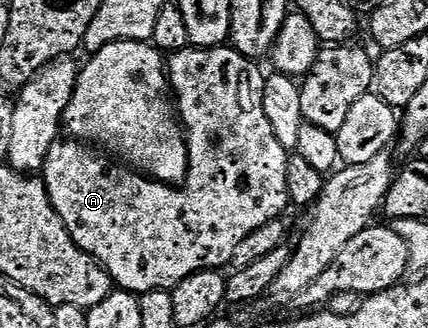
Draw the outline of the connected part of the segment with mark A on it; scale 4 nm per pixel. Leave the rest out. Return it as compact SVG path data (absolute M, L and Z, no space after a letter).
M188 47L180 49L178 53L170 54L169 80L174 96L181 106L181 117L185 122L185 132L187 134L187 180L178 187L166 185L164 181L154 180L126 164L112 159L106 152L74 139L60 139L49 151L47 162L41 170L41 179L47 184L47 194L57 211L57 215L61 215L61 219L67 224L67 230L73 239L73 243L77 243L77 247L81 247L89 256L94 257L106 269L112 282L120 290L136 295L142 295L154 289L170 291L175 288L177 283L181 283L181 279L189 279L189 275L193 275L197 271L202 269L222 270L223 265L236 260L237 247L241 247L241 243L245 243L245 239L249 239L249 235L253 235L259 227L265 227L271 221L280 220L284 216L283 212L289 209L291 199L289 183L287 182L289 150L279 142L273 131L273 123L269 123L269 115L265 115L267 77L255 65L258 64L252 58L246 57L244 53L239 53L233 47L216 47L213 49Z

